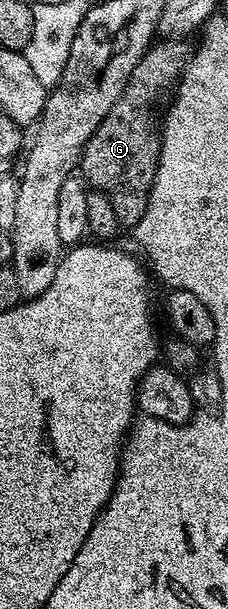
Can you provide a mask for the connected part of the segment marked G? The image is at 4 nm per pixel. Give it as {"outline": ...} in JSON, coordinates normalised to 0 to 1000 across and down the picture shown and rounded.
{"outline":[[[706,64],[640,80],[583,113],[531,161],[469,182],[443,207],[399,222],[355,251],[346,284],[395,312],[425,312],[482,328],[535,371],[592,373],[645,346],[645,327],[706,253],[697,186],[671,181],[689,159],[754,148],[811,118],[838,92],[833,69],[811,64]]]}

